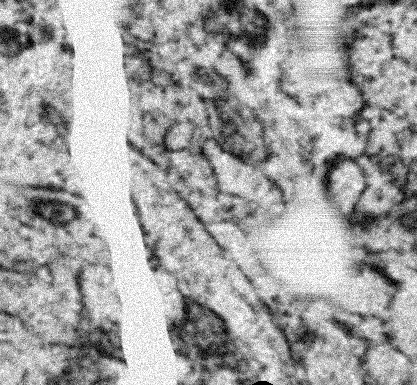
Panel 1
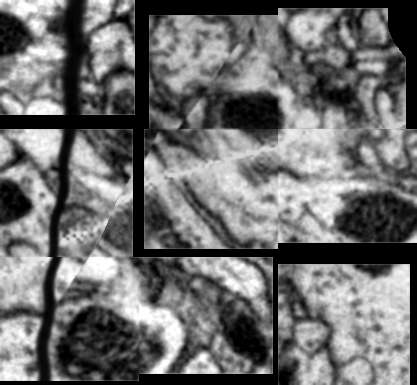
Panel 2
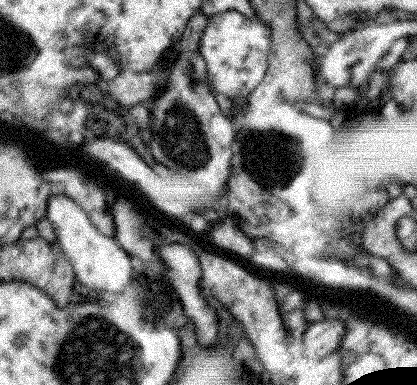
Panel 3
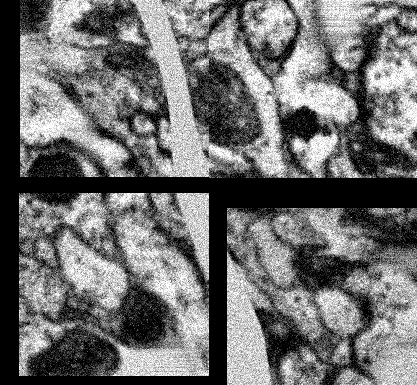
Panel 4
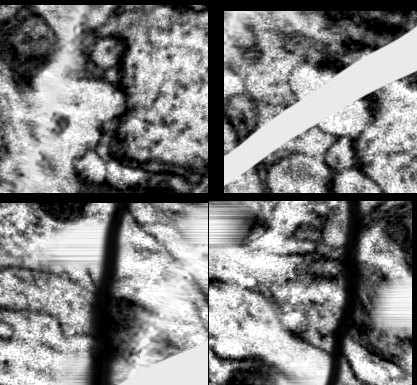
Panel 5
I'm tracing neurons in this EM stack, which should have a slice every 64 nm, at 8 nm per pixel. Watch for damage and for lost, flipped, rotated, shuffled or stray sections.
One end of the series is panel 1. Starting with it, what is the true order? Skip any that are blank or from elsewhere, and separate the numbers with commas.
1, 5, 4, 3, 2

